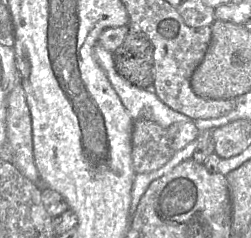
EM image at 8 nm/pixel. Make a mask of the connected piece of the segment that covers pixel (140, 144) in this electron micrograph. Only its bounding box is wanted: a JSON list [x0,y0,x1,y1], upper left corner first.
[132,118,173,173]

